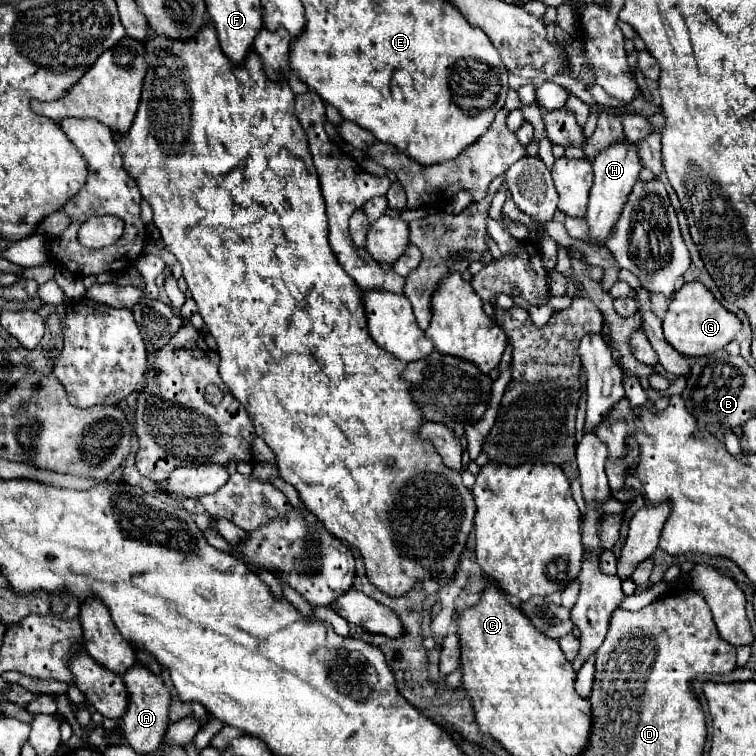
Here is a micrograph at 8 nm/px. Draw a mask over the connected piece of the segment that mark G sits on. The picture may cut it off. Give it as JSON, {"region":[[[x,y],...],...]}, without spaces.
{"region":[[[698,281],[684,283],[684,287],[674,293],[674,297],[668,305],[668,313],[664,317],[666,341],[680,355],[686,355],[686,357],[702,357],[702,355],[720,351],[734,339],[734,335],[738,331],[740,331],[740,319],[736,315],[732,315],[730,311],[726,311],[714,299],[714,295]]]}

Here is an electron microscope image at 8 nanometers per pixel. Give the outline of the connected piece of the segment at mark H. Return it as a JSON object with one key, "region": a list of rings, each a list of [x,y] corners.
{"region":[[[622,137],[620,141],[608,145],[600,155],[596,155],[596,159],[592,161],[592,169],[594,169],[594,185],[590,191],[586,221],[590,227],[592,241],[604,243],[610,237],[612,227],[618,221],[620,211],[626,203],[626,197],[632,191],[634,183],[638,181],[638,173],[642,169],[640,153],[636,151],[636,141],[628,141],[626,137]]]}

